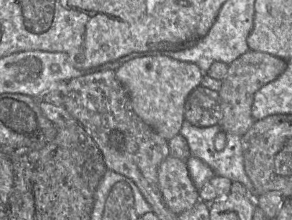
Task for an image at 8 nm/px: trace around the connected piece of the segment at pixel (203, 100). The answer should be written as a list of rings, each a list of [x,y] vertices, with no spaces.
[[[203,85],[194,88],[184,106],[184,119],[197,127],[208,127],[219,123],[222,117],[219,93]]]

